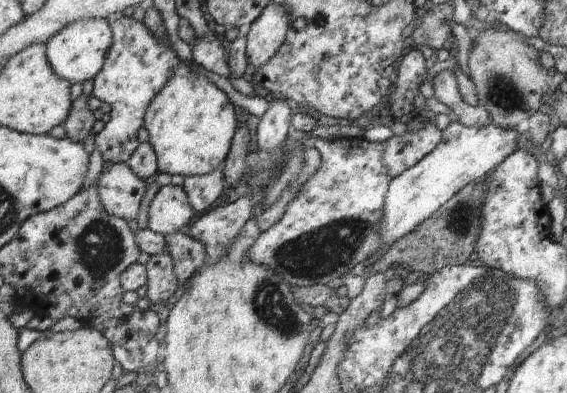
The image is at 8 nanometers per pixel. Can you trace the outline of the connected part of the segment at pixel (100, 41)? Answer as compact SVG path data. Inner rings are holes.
M89 18L66 25L60 29L60 32L54 33L50 40L46 41L46 46L53 69L62 78L73 84L79 83L79 81L83 83L89 79L94 80L101 73L113 42L114 35L108 20Z

